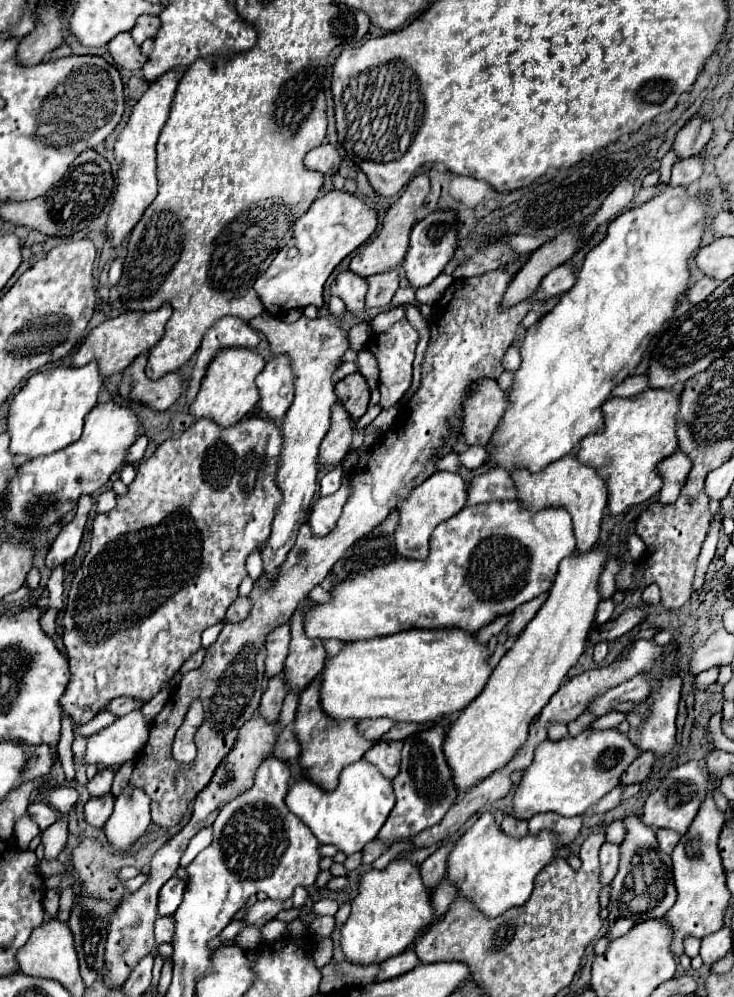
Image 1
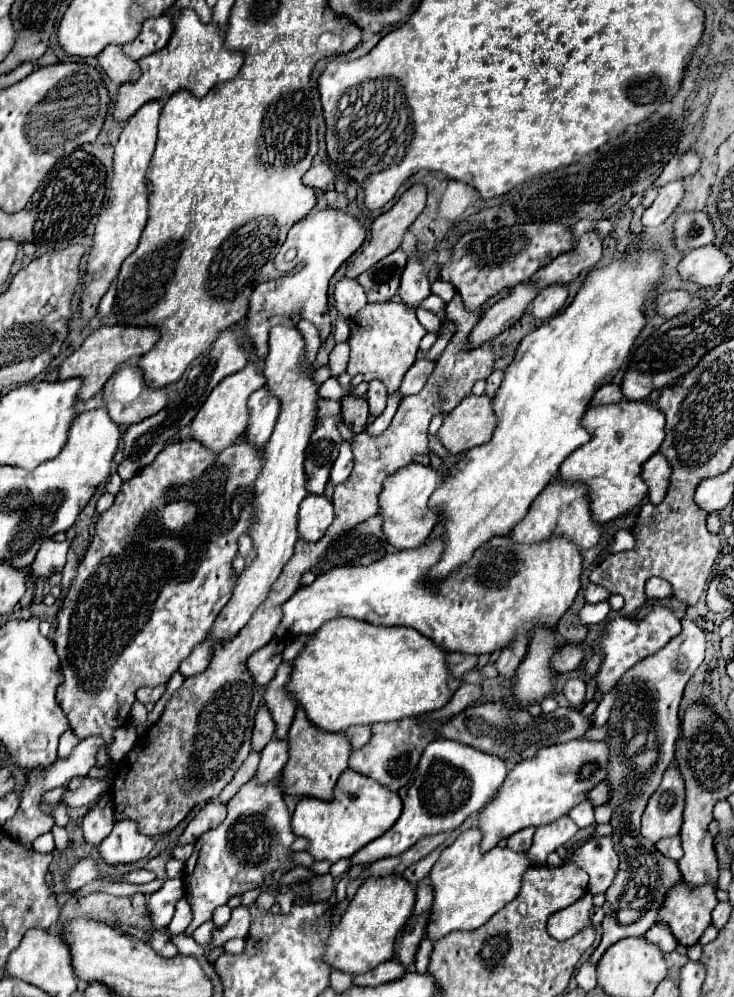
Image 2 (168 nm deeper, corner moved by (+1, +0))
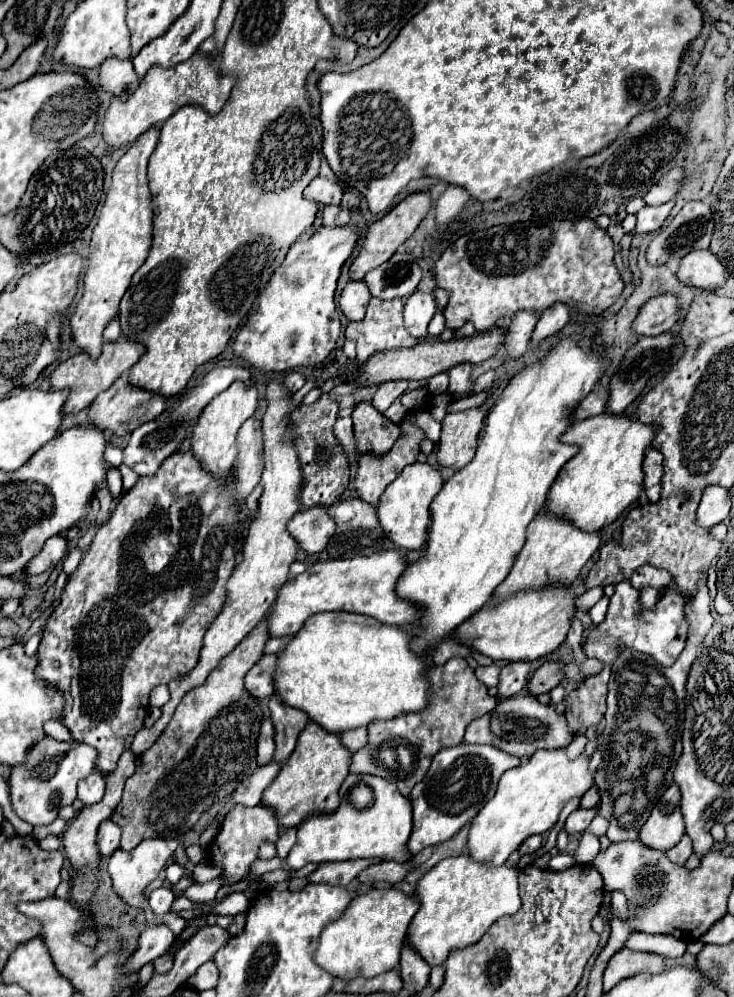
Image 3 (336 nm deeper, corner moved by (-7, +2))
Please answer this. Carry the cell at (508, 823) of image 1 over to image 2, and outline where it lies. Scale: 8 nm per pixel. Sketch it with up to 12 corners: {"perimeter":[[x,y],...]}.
{"perimeter":[[535,827],[517,831],[507,839],[507,847],[527,853],[533,841]]}

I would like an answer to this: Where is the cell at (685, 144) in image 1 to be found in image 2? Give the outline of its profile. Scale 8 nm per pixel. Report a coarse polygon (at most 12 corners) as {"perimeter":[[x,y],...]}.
{"perimeter":[[693,151],[677,155],[665,165],[655,187],[691,177],[699,169]]}

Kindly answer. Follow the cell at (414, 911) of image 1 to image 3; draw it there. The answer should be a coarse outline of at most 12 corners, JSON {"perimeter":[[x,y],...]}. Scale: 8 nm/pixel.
{"perimeter":[[369,889],[323,929],[315,963],[343,981],[399,965],[417,897]]}

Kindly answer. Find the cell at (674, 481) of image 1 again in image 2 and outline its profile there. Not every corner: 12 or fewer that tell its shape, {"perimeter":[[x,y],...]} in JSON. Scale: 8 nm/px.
{"perimeter":[[661,453],[651,455],[641,469],[647,497],[661,503],[669,487],[671,467]]}

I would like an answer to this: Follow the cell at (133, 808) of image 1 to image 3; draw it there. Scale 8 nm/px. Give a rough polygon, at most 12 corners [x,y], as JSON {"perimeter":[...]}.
{"perimeter":[[145,839],[109,857],[113,889],[151,911],[143,889],[169,863],[175,839]]}

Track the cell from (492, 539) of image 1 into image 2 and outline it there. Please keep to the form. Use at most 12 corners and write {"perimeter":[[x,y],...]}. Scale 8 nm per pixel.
{"perimeter":[[493,537],[439,585],[443,541],[333,567],[275,631],[335,617],[491,655],[553,631],[579,591],[573,543]]}

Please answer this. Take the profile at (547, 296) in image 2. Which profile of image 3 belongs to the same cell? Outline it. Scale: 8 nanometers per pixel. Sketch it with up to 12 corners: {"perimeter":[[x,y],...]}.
{"perimeter":[[569,307],[545,309],[533,331],[533,345],[569,321]]}

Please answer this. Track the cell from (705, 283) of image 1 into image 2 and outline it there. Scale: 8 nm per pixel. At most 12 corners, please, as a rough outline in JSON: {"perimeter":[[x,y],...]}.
{"perimeter":[[665,291],[655,299],[659,315],[681,315],[691,295],[687,291]]}

